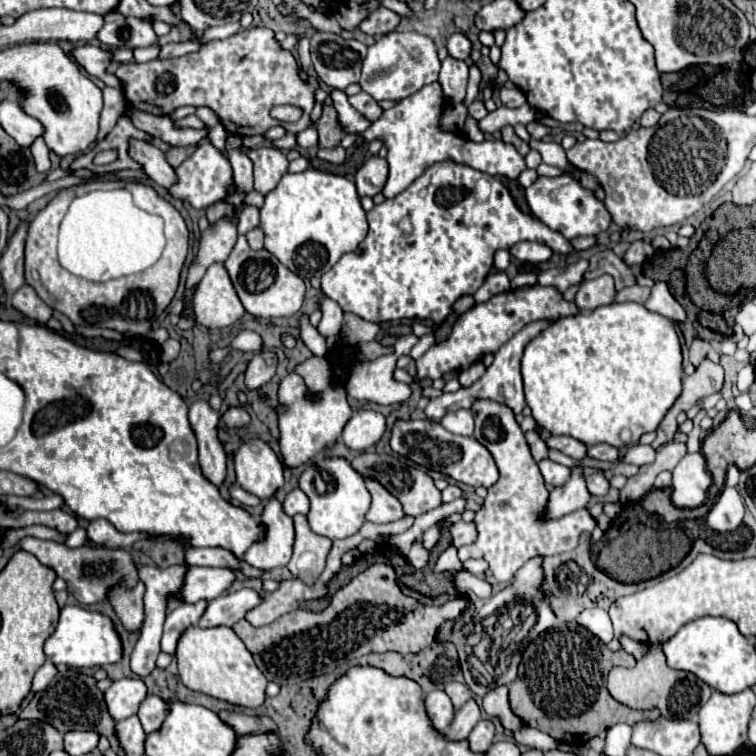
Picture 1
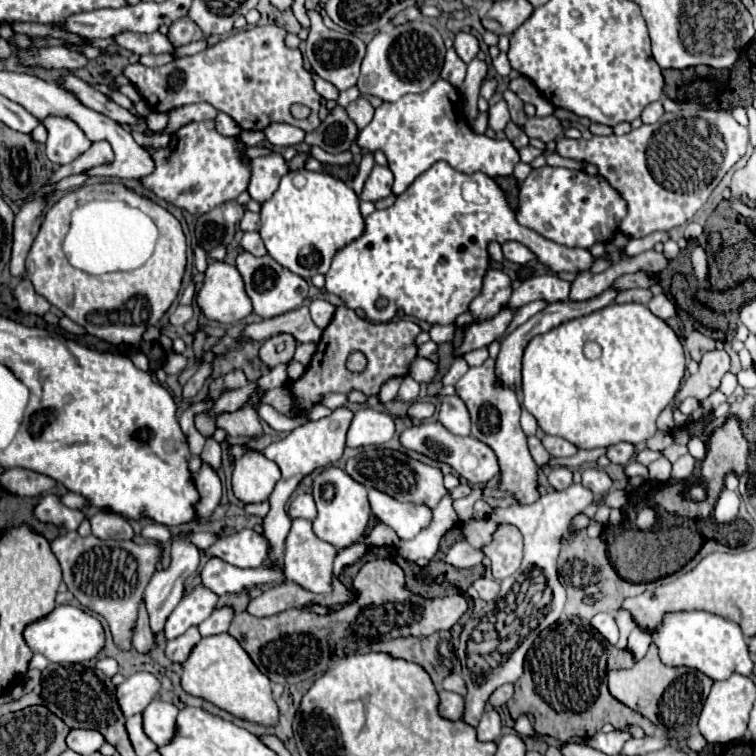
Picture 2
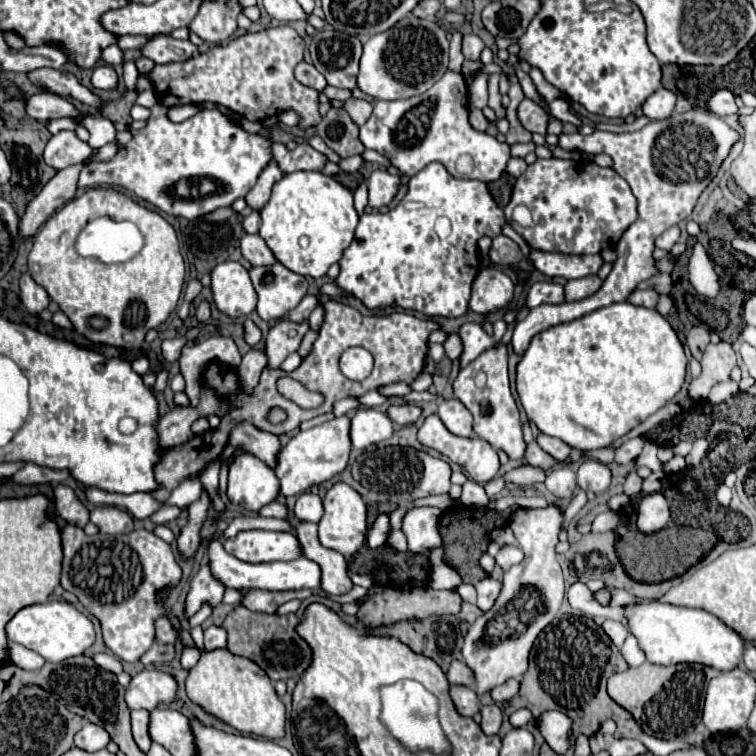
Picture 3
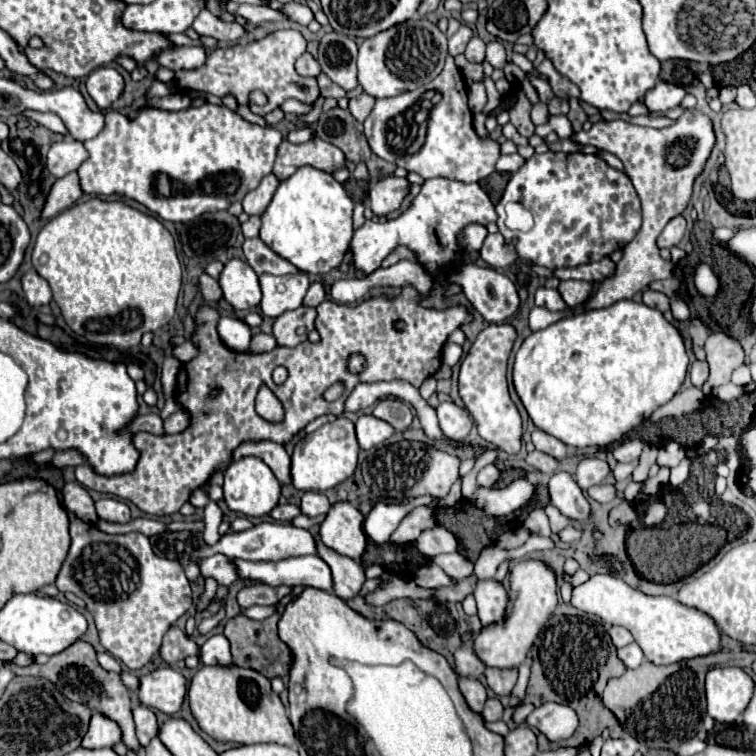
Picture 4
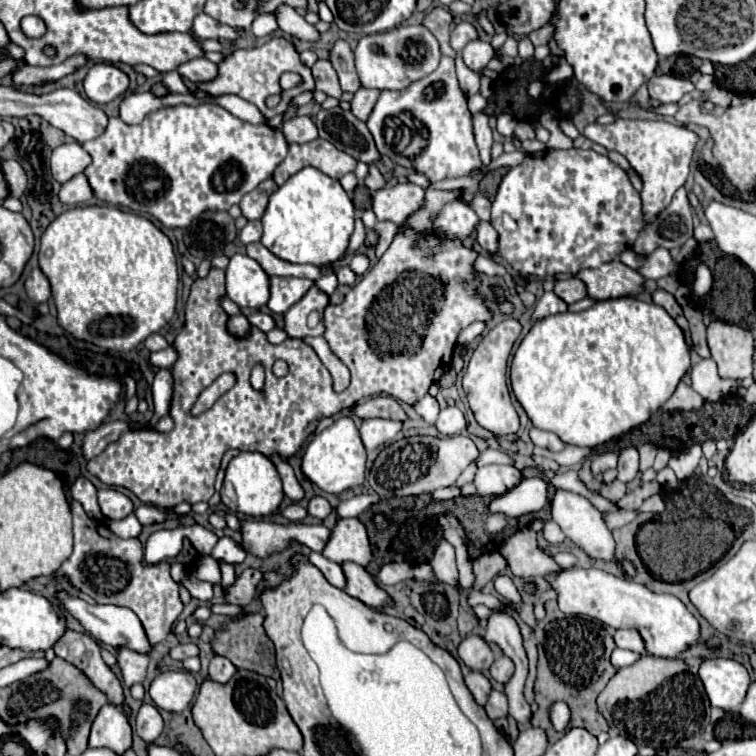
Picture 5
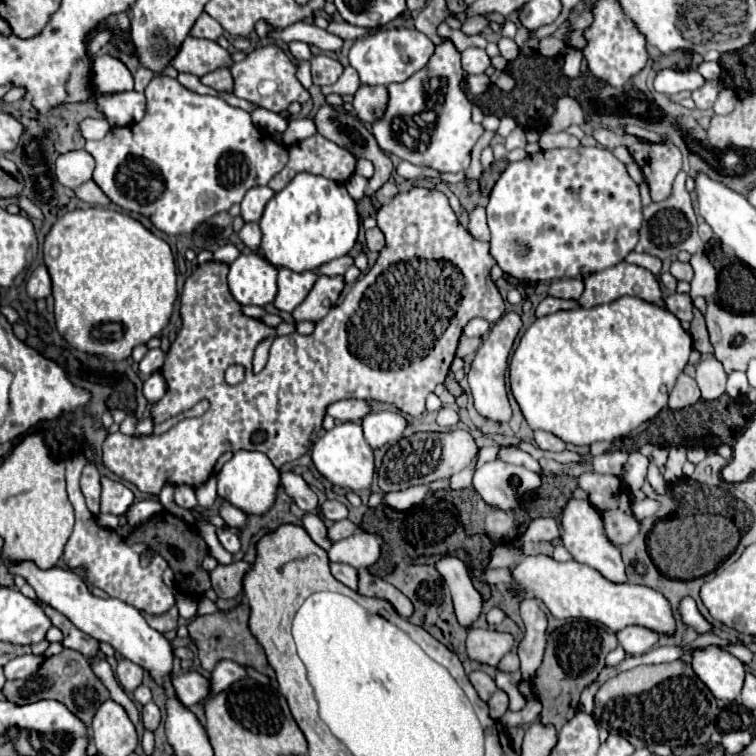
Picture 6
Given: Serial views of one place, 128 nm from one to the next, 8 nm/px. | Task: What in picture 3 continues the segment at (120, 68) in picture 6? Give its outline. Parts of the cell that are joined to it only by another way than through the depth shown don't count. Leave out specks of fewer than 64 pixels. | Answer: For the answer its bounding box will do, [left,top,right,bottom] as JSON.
[90,66,118,90]

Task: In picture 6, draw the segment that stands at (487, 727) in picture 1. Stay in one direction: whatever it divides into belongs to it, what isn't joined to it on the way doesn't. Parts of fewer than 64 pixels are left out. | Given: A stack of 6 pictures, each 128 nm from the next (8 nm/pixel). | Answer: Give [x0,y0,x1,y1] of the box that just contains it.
[488,690,508,720]

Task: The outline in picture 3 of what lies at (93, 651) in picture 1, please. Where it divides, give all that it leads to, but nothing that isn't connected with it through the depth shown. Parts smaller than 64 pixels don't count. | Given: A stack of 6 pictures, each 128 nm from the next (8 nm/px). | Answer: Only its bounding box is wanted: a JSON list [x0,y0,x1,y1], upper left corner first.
[6,600,94,662]

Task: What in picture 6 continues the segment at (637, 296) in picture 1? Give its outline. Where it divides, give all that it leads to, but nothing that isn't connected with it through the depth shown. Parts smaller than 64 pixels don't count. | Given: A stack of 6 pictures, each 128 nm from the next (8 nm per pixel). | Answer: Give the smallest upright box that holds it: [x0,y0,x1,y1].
[666,294,692,320]

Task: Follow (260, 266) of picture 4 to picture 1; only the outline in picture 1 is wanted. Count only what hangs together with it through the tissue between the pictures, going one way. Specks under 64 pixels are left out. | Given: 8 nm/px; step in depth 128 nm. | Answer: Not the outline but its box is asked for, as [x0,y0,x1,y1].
[246,228,264,250]

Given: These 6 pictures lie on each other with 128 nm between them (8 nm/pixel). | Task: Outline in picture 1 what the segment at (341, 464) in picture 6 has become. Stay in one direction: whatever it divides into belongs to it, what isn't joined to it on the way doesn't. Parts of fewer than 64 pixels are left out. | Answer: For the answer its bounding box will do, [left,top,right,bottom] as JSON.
[244,372,352,570]

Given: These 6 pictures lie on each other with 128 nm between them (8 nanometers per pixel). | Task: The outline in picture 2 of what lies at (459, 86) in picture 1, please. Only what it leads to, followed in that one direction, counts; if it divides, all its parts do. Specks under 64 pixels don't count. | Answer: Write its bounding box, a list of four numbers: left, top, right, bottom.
[440,48,466,88]

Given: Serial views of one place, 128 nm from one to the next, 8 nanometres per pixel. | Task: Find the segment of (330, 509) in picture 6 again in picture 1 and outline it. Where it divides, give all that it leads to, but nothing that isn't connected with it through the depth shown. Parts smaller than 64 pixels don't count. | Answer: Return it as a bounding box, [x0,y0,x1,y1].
[284,488,310,516]

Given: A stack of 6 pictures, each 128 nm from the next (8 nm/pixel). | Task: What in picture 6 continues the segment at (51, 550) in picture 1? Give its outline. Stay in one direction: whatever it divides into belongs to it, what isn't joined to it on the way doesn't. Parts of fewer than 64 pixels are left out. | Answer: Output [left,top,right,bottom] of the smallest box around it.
[64,454,174,692]

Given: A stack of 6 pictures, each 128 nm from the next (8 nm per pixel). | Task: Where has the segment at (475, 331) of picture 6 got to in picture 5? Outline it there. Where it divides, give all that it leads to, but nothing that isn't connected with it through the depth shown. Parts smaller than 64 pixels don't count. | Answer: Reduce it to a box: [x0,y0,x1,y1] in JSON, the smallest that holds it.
[457,321,486,344]

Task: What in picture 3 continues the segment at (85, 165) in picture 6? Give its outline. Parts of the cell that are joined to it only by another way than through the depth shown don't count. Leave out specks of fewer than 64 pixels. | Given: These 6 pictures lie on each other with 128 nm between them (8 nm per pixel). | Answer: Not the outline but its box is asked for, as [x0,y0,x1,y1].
[44,132,92,170]

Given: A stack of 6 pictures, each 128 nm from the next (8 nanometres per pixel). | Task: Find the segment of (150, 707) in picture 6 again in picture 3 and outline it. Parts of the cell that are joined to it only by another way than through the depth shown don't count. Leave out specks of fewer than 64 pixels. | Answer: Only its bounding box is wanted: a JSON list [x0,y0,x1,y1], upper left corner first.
[132,710,152,752]

